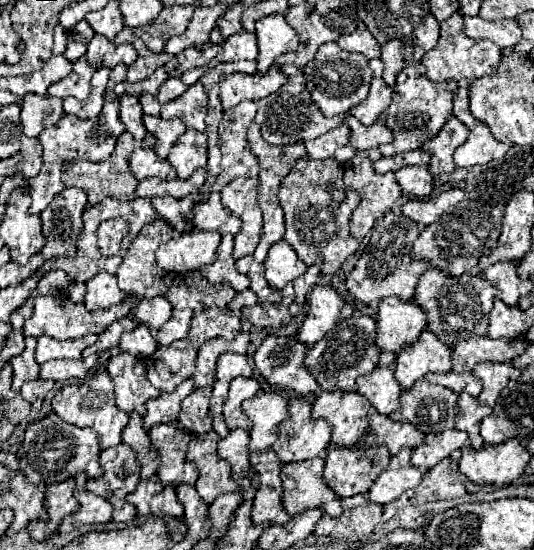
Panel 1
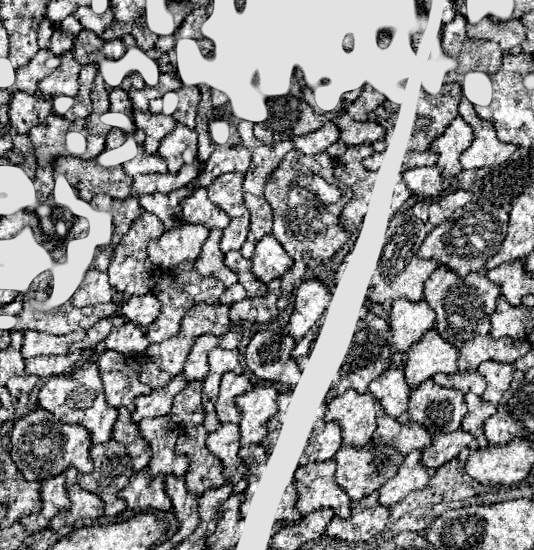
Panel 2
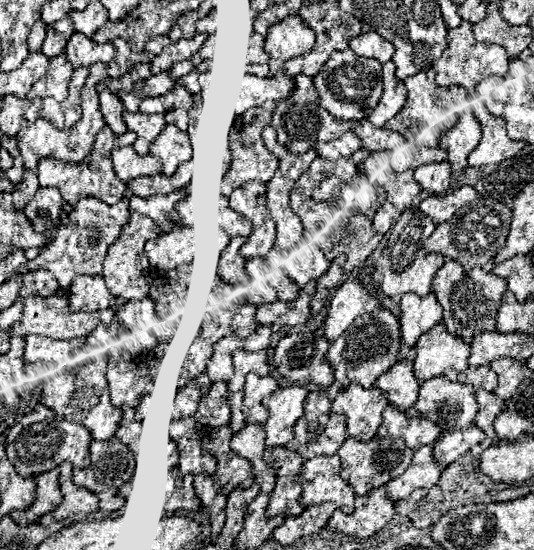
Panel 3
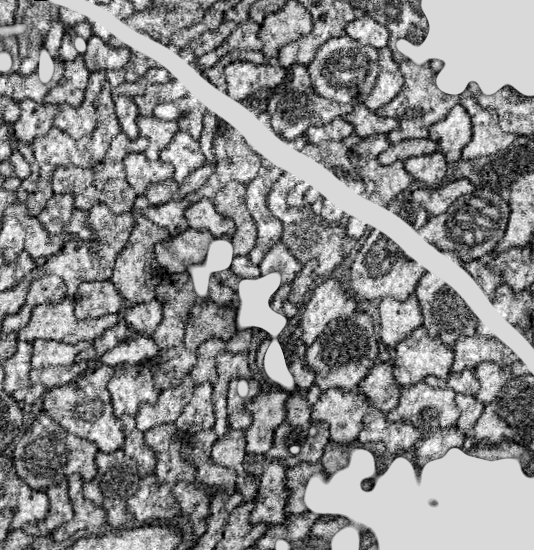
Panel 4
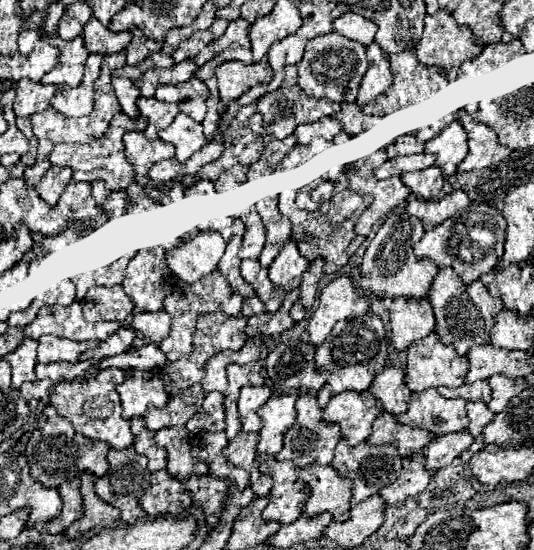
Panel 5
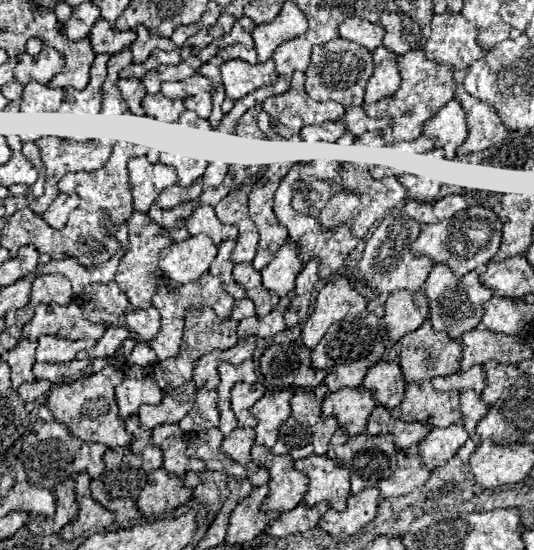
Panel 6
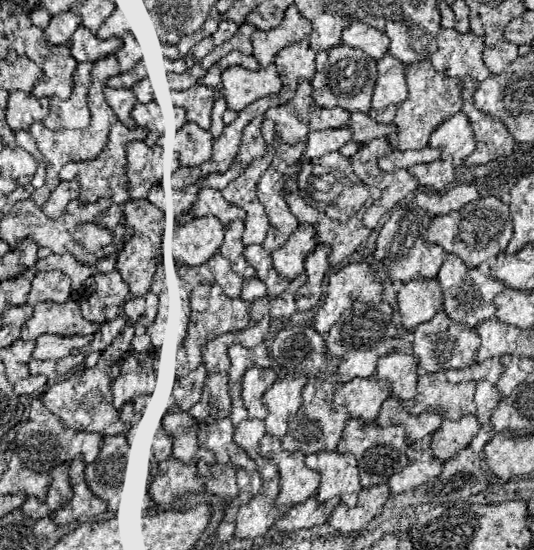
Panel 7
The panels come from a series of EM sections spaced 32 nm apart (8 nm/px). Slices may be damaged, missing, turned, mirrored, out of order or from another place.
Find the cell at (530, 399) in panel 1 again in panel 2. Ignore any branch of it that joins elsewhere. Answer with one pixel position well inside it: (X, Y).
(532, 405)

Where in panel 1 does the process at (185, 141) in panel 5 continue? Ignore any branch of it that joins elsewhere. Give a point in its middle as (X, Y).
(189, 154)

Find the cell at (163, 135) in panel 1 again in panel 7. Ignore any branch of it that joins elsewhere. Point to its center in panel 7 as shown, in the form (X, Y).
(157, 119)

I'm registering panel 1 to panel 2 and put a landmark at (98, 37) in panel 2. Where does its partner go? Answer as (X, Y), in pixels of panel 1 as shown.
(110, 41)

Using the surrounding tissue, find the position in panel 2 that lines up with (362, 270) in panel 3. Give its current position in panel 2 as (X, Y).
(327, 266)

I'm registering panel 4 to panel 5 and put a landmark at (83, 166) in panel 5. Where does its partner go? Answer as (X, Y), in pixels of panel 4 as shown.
(85, 192)

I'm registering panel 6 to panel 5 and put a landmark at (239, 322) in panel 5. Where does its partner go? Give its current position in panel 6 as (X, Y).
(229, 324)

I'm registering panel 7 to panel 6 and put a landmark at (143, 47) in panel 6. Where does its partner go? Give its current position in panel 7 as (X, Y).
(131, 56)

